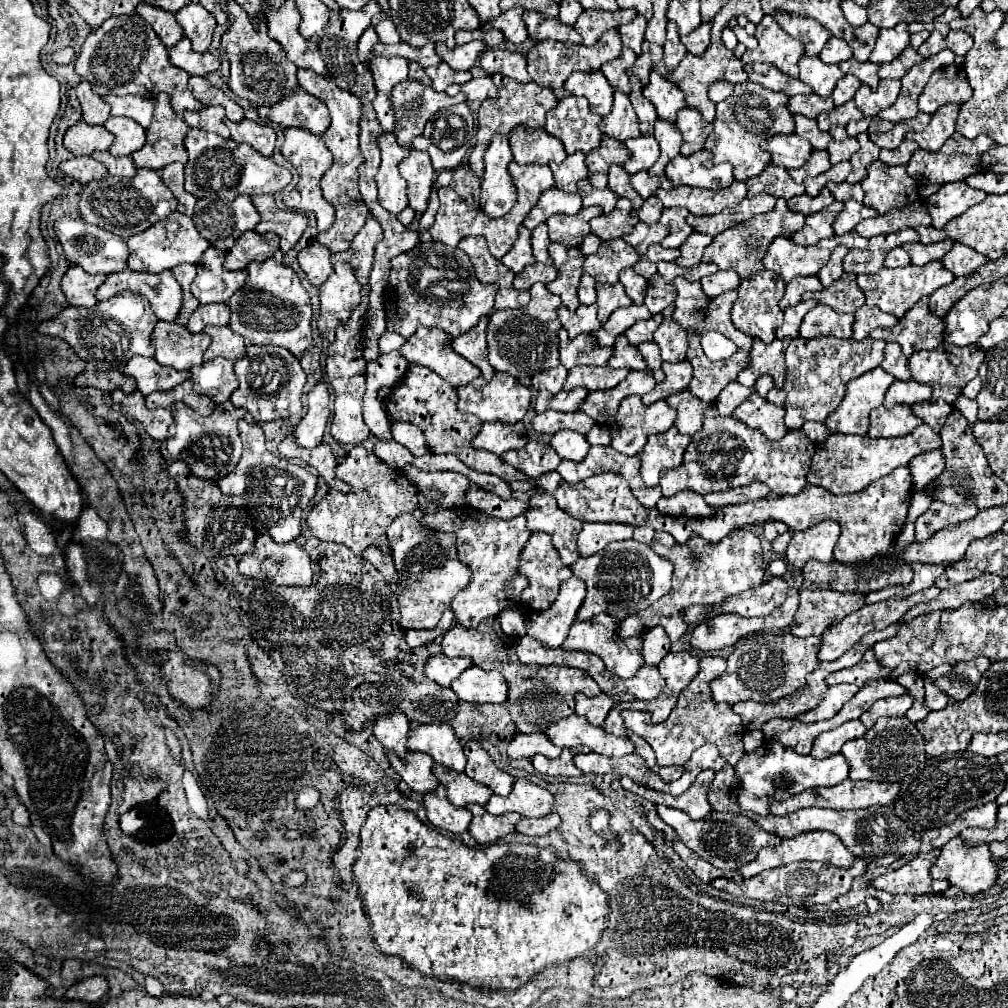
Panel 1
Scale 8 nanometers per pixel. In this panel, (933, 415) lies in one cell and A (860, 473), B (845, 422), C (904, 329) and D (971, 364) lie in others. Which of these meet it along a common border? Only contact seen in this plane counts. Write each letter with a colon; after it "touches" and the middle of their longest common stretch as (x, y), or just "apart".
A: touches (930, 427)
B: apart
C: apart
D: touches (942, 400)

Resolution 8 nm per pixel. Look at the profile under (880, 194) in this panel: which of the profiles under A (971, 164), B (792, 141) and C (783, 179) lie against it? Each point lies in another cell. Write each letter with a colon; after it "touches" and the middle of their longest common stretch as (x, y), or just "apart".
A: touches (911, 177)
B: apart
C: apart

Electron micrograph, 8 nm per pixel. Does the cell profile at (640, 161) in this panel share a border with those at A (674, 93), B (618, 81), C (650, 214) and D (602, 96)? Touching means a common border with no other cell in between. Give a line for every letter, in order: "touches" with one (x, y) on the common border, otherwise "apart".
A: apart
B: apart
C: apart
D: apart

